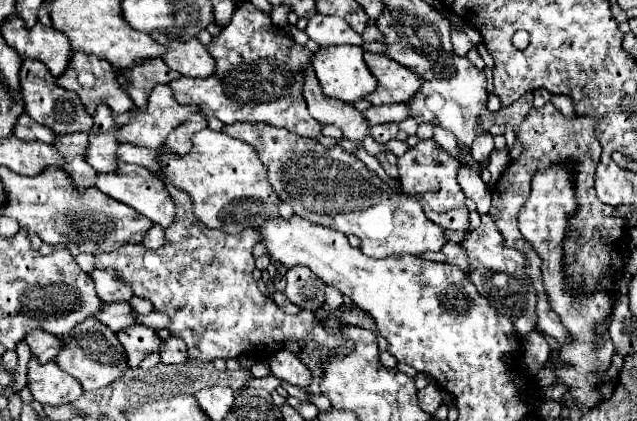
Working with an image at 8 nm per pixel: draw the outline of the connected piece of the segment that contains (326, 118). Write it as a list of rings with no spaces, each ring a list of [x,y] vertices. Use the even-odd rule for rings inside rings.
[[[307,66],[307,80],[303,84],[303,96],[307,102],[307,108],[319,124],[333,124],[339,126],[345,134],[345,138],[353,142],[361,142],[365,134],[369,134],[369,124],[363,120],[361,112],[353,108],[353,104],[343,104],[343,100],[327,100],[323,96],[323,90],[319,88],[319,80],[311,68]]]

